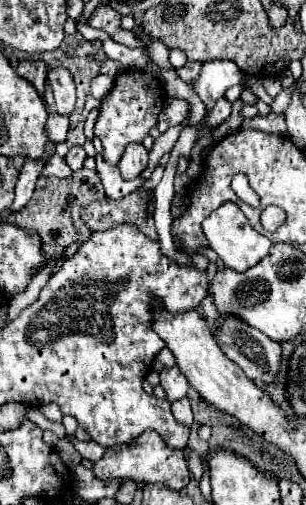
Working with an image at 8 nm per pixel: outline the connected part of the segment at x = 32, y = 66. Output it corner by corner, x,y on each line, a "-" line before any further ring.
24,59
24,61
20,61
20,65
16,67
16,73
20,77
28,79
36,87
40,97
44,97
44,83
46,83
48,67
42,59

